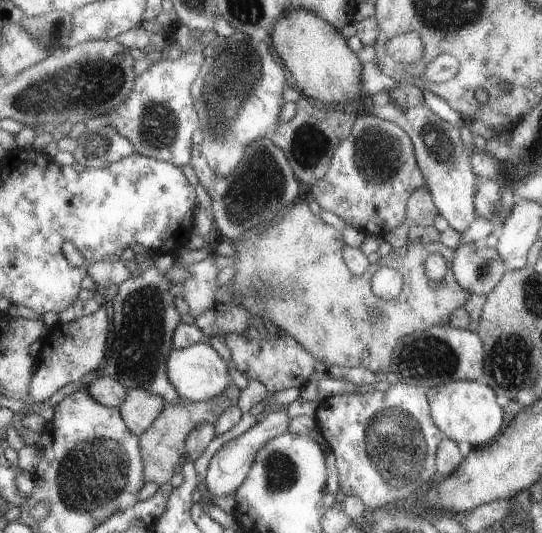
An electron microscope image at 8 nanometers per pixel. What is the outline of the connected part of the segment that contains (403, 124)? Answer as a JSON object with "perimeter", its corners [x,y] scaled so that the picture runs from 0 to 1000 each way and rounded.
{"perimeter":[[[720,189],[705,199],[675,191],[664,201],[664,210],[720,227],[755,253],[768,285],[769,311],[782,326],[782,347],[790,353],[790,364],[808,402],[823,413],[834,432],[852,435],[880,407],[875,390],[878,326],[867,311],[867,287],[873,278],[852,270],[847,240],[812,223],[786,195],[742,205]]]}

